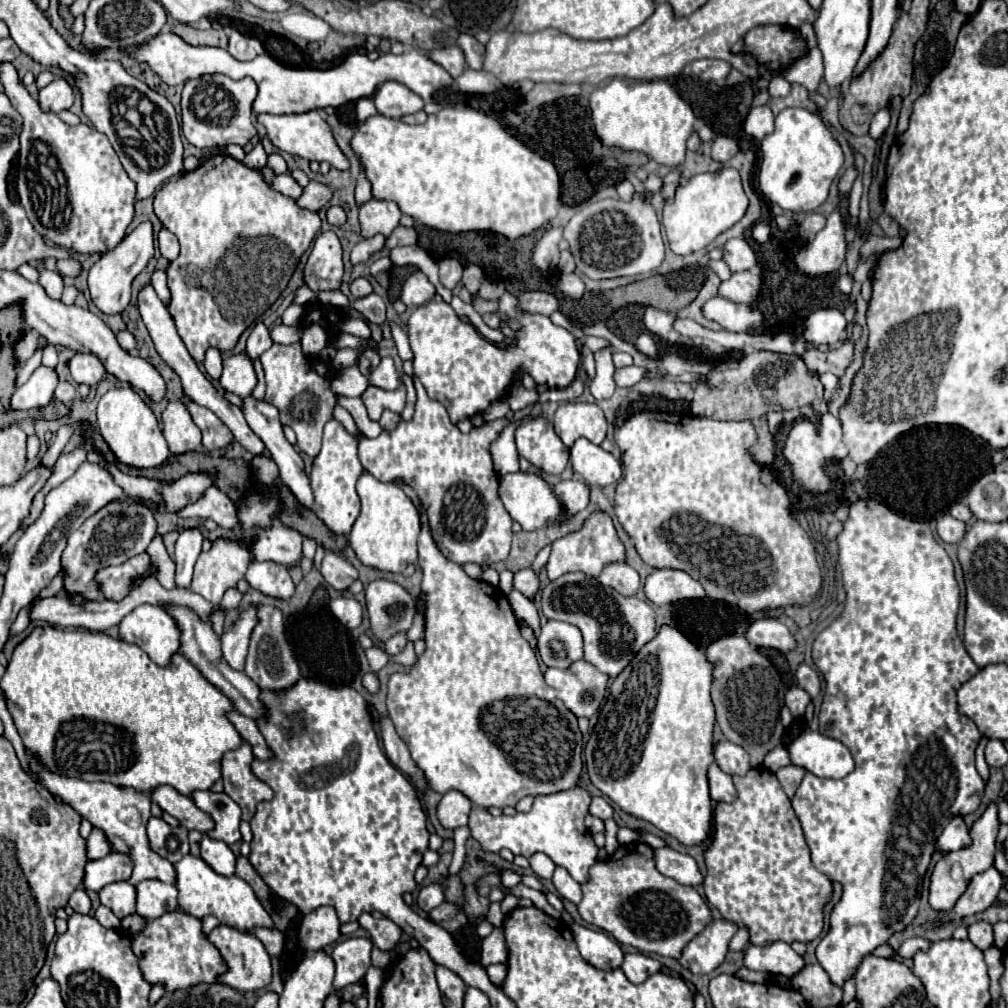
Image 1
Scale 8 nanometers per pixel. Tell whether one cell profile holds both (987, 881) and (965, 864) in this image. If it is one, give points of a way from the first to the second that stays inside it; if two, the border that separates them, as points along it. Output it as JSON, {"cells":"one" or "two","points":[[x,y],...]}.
{"cells":"two","points":[[940,914],[952,911],[960,896],[963,896],[964,892],[968,889],[970,880],[976,874],[981,874],[994,865]]}

